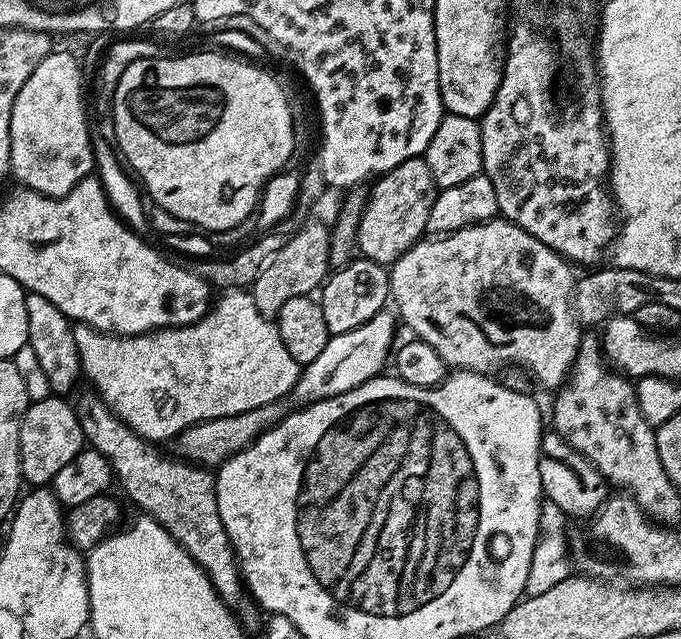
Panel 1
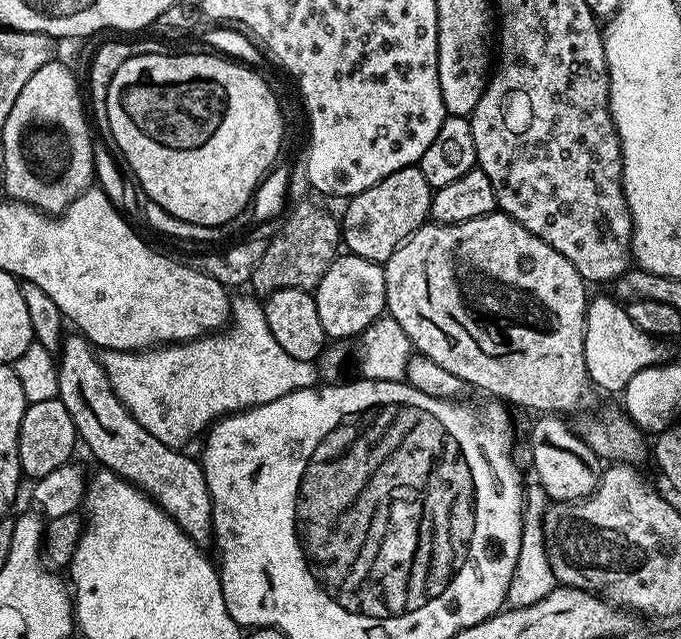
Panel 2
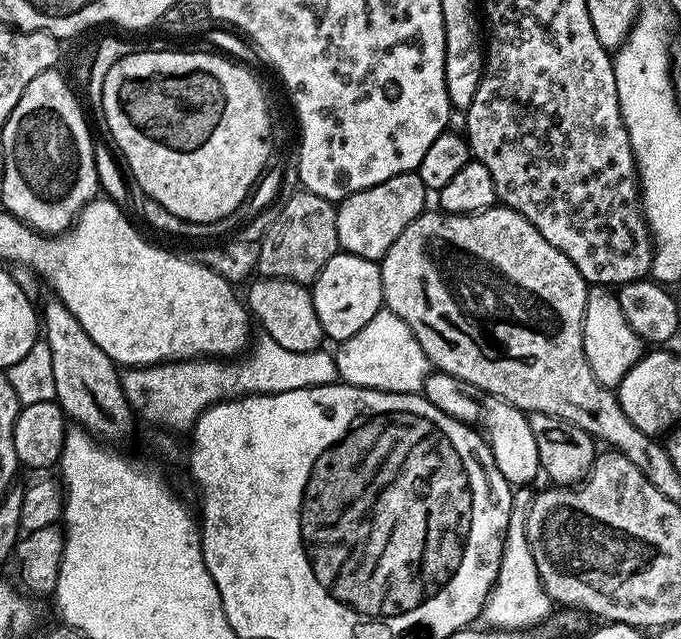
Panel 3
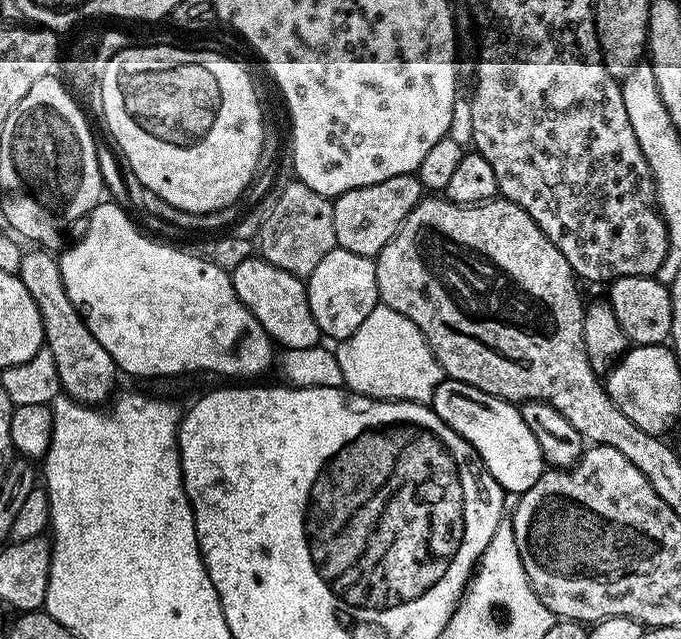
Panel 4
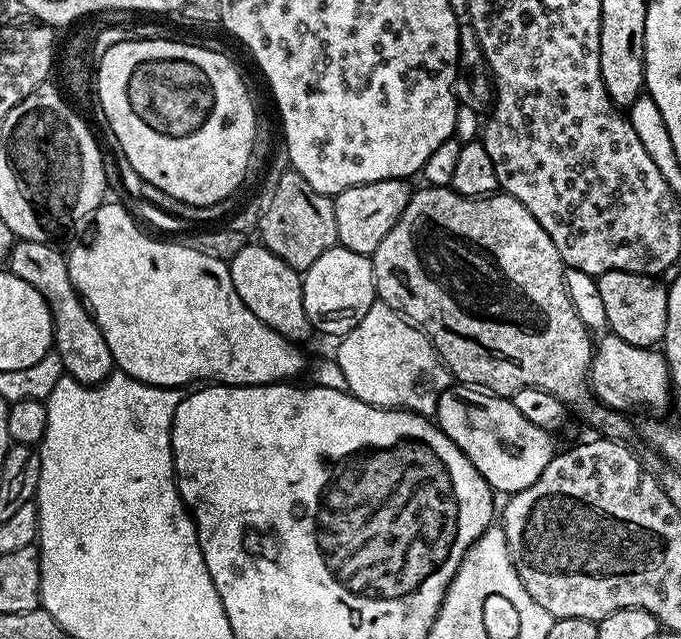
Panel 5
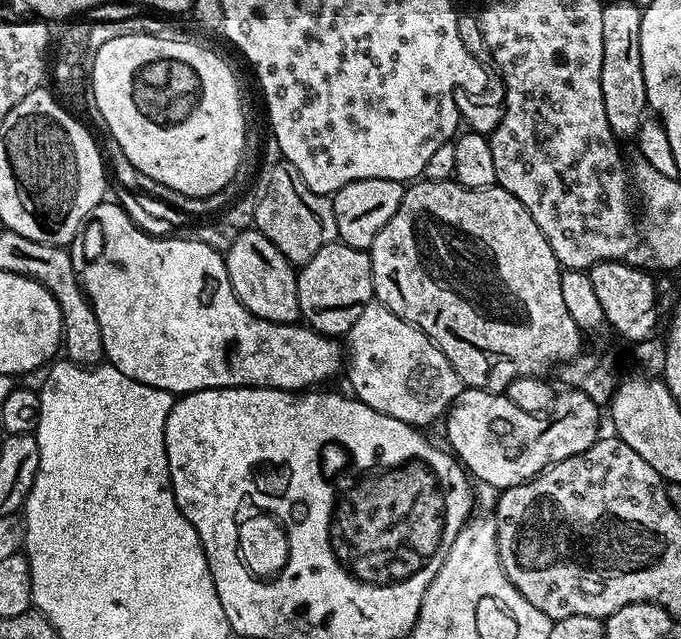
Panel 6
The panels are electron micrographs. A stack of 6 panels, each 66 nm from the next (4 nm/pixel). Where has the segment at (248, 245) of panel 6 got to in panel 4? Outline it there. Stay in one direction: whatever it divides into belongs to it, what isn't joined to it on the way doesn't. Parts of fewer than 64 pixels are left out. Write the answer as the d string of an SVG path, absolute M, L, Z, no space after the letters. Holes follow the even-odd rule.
M256 254L242 262L230 275L240 301L248 307L250 314L254 314L254 318L258 318L266 334L272 337L281 349L306 350L321 343L322 333L318 322L314 322L314 314L310 314L308 289L301 277L286 270L278 270L278 266L270 266L270 262Z

